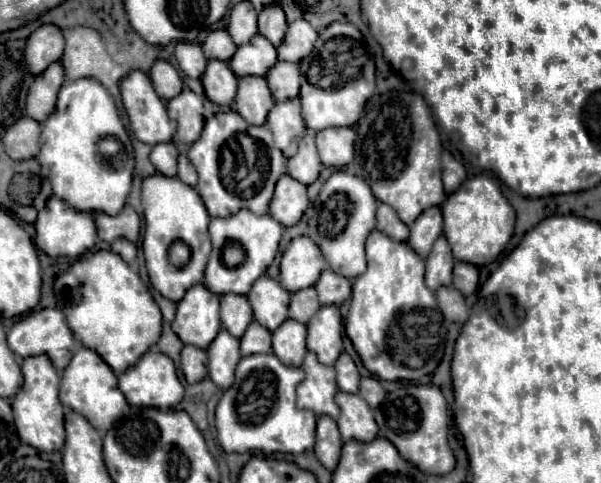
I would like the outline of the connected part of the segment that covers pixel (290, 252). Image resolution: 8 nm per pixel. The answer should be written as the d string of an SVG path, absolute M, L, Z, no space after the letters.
M295 237L281 257L279 283L291 293L311 287L325 267L327 263L319 247L307 237Z

